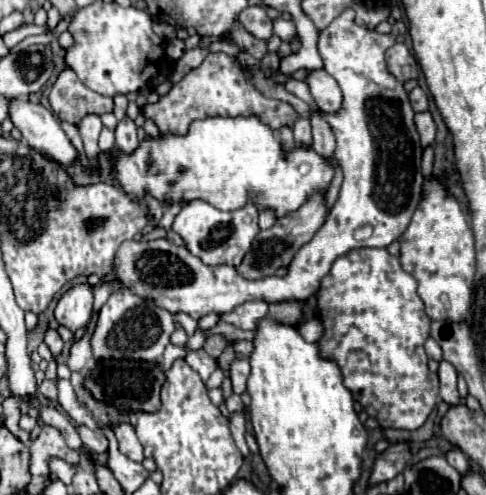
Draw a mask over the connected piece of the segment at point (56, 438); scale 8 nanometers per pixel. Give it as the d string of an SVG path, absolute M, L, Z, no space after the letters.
M48 424L42 426L40 436L32 442L32 446L28 450L30 450L30 466L28 466L30 476L48 476L50 474L50 470L48 470L50 456L58 456L58 458L66 460L68 464L78 464L78 460L80 460L80 454L76 454L76 450L68 450L62 434Z

